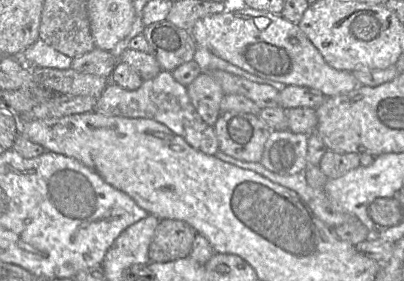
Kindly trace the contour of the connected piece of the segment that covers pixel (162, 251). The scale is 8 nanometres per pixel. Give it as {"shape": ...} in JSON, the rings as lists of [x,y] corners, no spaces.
{"shape":[[[161,219],[149,246],[149,261],[166,263],[188,257],[197,234],[184,221]]]}

